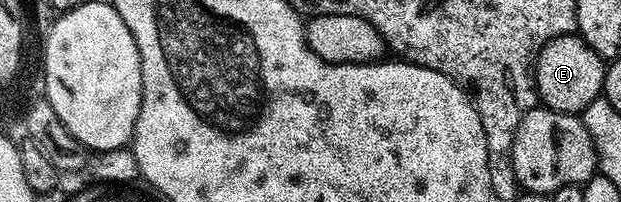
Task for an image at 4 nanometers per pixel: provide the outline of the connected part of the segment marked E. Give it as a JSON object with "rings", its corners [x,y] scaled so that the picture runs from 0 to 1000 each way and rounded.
{"rings":[[[907,168],[870,233],[860,287],[860,421],[868,500],[886,545],[932,569],[973,441],[974,292],[928,168]]]}

